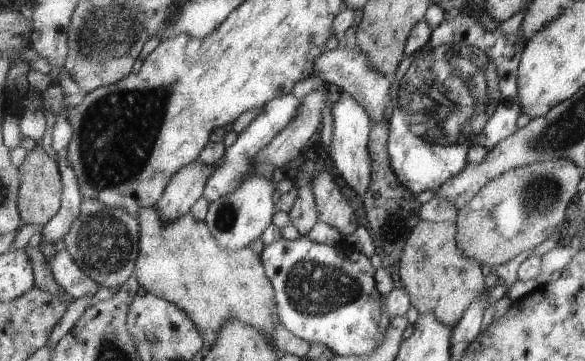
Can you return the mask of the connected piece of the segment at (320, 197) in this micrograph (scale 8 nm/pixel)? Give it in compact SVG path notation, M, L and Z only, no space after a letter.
M329 170L317 174L313 180L313 191L321 223L337 228L344 237L349 236L359 228L359 218L345 198L343 190L337 186L333 174Z

